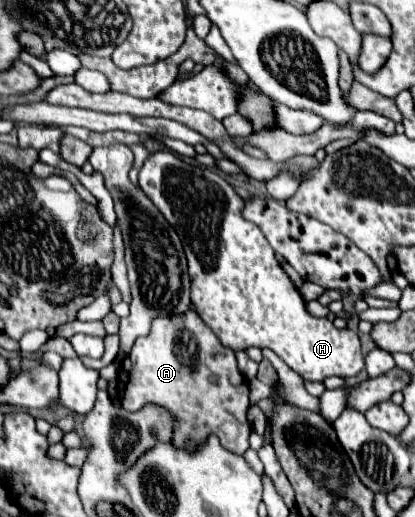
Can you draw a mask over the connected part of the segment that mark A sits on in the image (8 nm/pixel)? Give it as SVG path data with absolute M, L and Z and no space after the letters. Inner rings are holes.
M197 312L153 318L151 332L145 338L137 338L129 356L123 360L117 390L125 410L137 412L147 404L167 408L177 420L171 436L175 448L195 452L211 434L215 434L229 452L245 454L249 448L247 380L237 368L233 350L219 344L219 338ZM175 334L185 334L177 348Z

